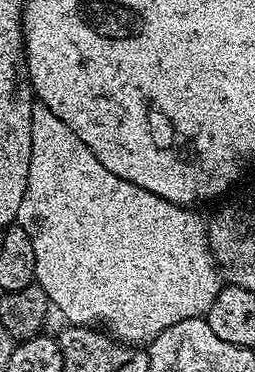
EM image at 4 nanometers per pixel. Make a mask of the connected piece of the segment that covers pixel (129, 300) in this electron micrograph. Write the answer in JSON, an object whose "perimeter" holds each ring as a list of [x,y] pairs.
{"perimeter":[[[35,100],[32,107],[32,159],[28,163],[28,187],[24,187],[24,199],[20,199],[20,211],[16,221],[28,231],[28,239],[32,239],[32,251],[36,251],[36,284],[42,288],[44,295],[48,295],[51,306],[62,312],[63,322],[71,325],[89,325],[101,327],[105,332],[113,335],[117,340],[135,347],[153,341],[164,327],[172,327],[184,319],[205,317],[206,312],[212,307],[216,295],[222,289],[224,278],[218,272],[214,263],[214,256],[210,250],[210,240],[206,238],[207,222],[202,221],[194,214],[193,208],[168,203],[168,199],[160,199],[160,195],[152,195],[152,191],[144,191],[144,187],[136,187],[136,183],[128,183],[128,179],[120,179],[120,175],[112,175],[96,155],[83,143],[48,107],[43,101]]]}

